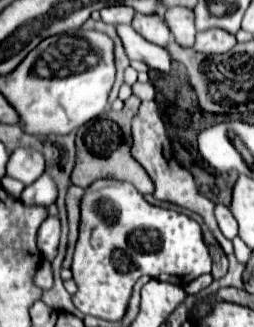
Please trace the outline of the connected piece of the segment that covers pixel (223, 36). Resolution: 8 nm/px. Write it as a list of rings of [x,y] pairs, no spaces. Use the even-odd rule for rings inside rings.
[[[208,29],[196,35],[194,49],[206,55],[222,55],[222,53],[228,53],[228,49],[234,49],[234,45],[236,45],[234,35],[222,29]]]

